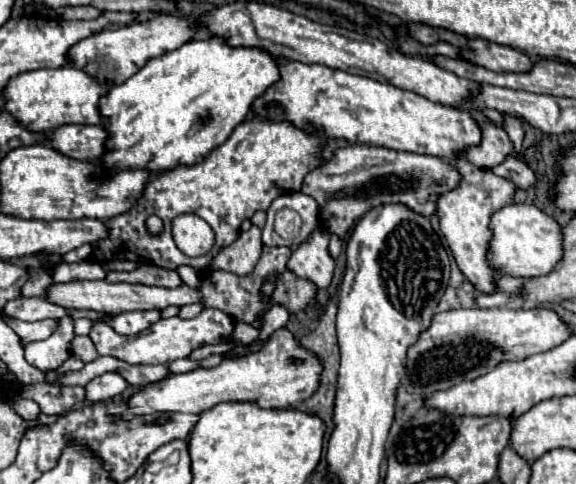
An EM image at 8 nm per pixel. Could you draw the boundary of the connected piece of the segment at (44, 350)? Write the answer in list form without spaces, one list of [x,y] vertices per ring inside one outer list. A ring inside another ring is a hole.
[[[64,315],[56,331],[44,339],[26,345],[26,361],[40,371],[56,369],[70,357],[70,343],[74,339],[74,319]]]

